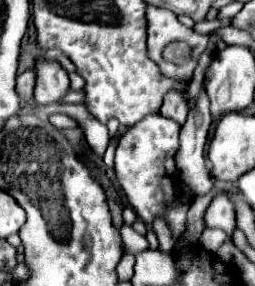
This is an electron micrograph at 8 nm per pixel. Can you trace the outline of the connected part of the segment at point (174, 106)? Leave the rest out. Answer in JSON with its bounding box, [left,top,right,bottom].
[159,91,189,125]

